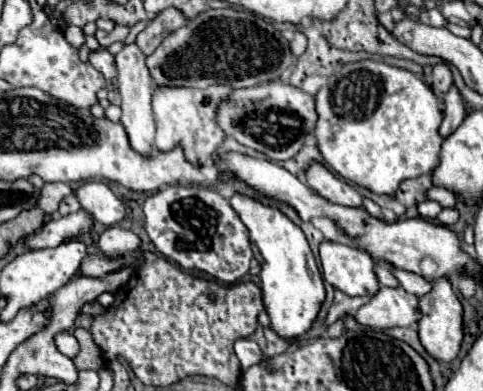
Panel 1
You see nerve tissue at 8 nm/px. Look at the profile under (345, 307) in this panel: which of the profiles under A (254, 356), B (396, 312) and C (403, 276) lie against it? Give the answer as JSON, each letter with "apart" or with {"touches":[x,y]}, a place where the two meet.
{"A":"apart","B":{"touches":[361,305]},"C":"apart"}

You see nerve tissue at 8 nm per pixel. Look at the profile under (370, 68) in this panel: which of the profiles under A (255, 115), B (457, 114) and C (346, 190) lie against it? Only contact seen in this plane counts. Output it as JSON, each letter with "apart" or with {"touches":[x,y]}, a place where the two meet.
{"A":{"touches":[316,113]},"B":{"touches":[439,125]},"C":{"touches":[339,176]}}

